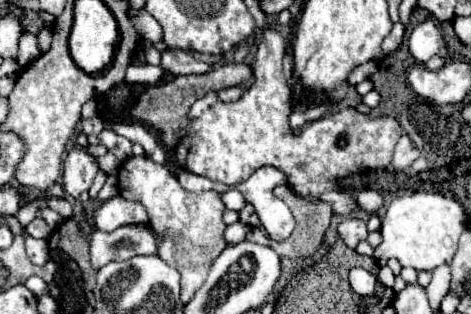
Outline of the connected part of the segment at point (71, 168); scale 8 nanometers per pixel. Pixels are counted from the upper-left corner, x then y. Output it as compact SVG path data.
M80 147L68 151L64 159L64 191L70 197L78 197L82 191L92 187L92 181L98 173L96 159Z

